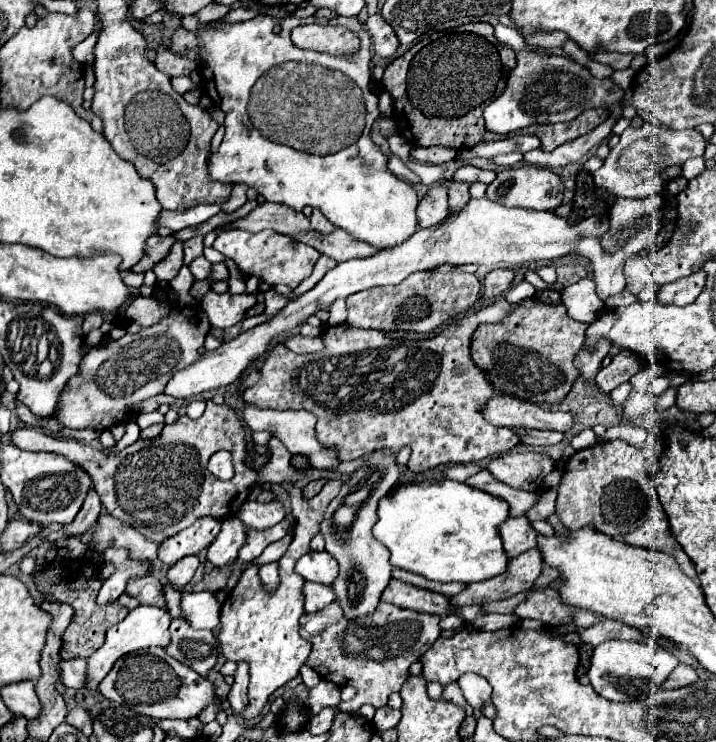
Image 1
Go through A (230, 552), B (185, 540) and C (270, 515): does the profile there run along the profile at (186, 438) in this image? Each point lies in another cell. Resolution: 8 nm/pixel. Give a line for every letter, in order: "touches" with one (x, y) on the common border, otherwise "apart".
A: touches (228, 518)
B: touches (190, 525)
C: touches (242, 505)

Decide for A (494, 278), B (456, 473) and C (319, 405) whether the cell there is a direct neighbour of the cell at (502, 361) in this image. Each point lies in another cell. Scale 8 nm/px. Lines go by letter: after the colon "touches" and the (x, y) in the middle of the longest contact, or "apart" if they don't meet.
A: apart
B: apart
C: touches (471, 350)

